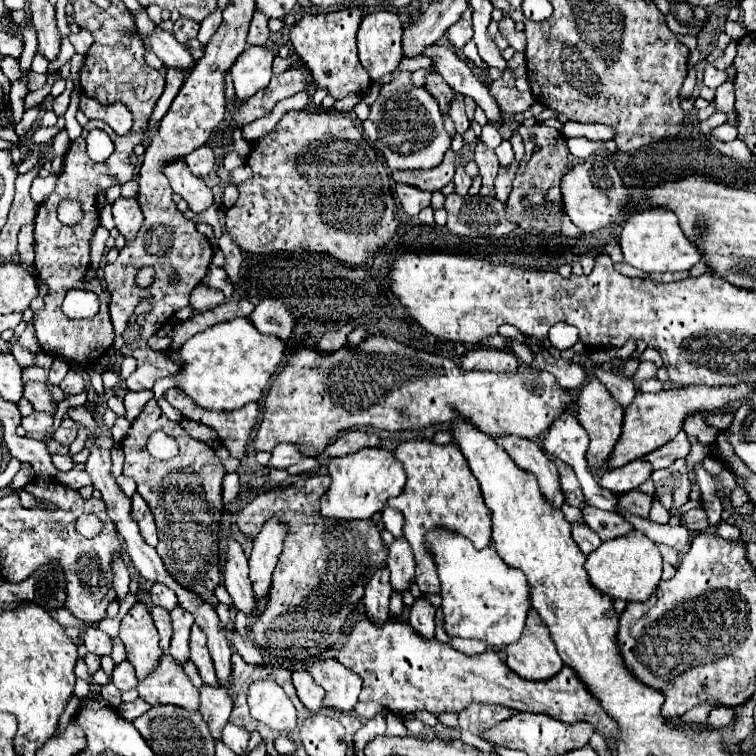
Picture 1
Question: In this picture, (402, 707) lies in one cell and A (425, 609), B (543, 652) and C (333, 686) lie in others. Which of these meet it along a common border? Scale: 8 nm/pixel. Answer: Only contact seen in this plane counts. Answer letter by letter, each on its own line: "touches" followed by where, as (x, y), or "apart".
A: touches (418, 633)
B: touches (530, 679)
C: touches (355, 673)

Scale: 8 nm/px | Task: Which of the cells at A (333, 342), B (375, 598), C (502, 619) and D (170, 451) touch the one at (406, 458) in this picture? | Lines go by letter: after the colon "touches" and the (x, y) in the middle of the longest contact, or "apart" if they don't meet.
A: apart
B: apart
C: touches (431, 554)
D: apart

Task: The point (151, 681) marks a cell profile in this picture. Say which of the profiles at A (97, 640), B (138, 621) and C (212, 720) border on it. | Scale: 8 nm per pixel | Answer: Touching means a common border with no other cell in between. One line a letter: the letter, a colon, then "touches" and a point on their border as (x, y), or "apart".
A: apart
B: touches (154, 669)
C: touches (198, 699)

